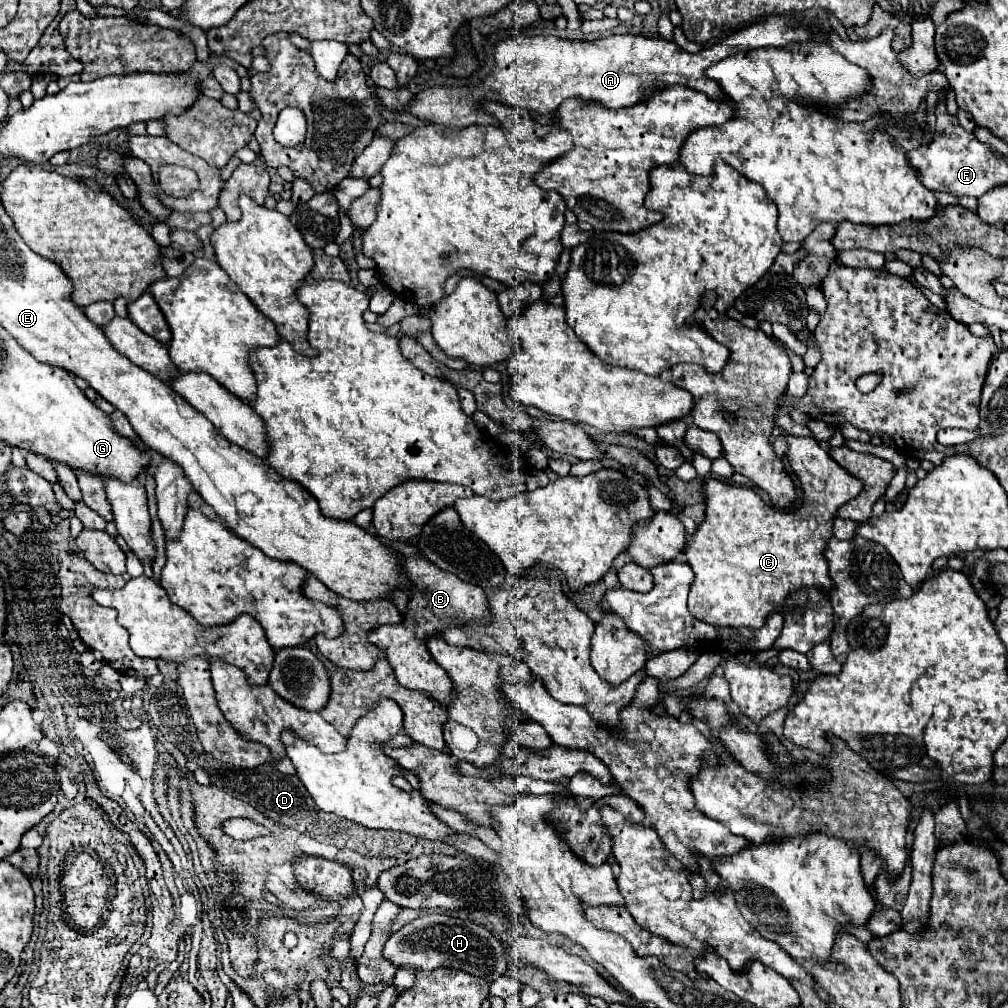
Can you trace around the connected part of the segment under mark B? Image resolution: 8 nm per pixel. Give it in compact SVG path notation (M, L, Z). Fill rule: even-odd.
M406 558L404 572L414 584L410 592L412 602L408 604L406 622L398 626L380 626L368 634L370 636L368 640L386 654L390 666L396 672L398 682L404 688L426 692L432 700L446 706L446 700L450 700L450 676L446 676L446 672L442 672L442 668L434 664L434 658L426 648L426 636L442 636L442 628L448 624L460 628L466 626L468 622L484 622L484 624L492 622L488 598L482 588L462 582L458 576L440 570L430 560L424 558Z

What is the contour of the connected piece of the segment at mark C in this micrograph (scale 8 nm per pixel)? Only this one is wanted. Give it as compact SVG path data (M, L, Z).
M788 436L788 462L800 480L804 492L804 506L796 512L784 514L767 506L752 489L710 478L706 482L706 518L692 536L692 542L684 548L688 564L692 566L696 578L690 586L688 610L694 618L712 626L750 626L760 628L766 618L774 612L788 612L786 598L800 588L816 586L824 594L834 588L828 576L828 564L824 550L832 538L832 522L836 512L848 500L854 500L862 492L862 480L838 466L832 456L814 438Z

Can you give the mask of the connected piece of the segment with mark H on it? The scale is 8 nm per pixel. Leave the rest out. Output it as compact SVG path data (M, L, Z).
M424 914L414 922L402 926L386 940L382 956L398 968L412 968L414 972L432 968L458 968L468 974L494 980L506 970L506 954L502 944L484 928L468 920L458 920L448 914Z

